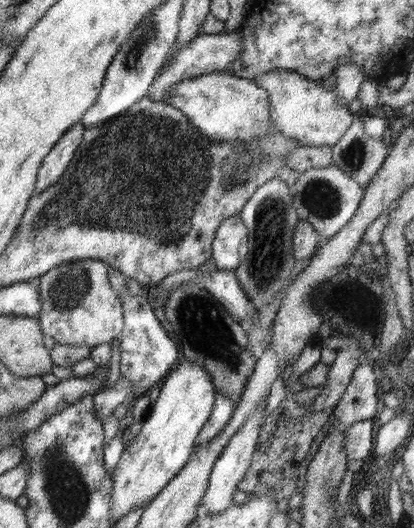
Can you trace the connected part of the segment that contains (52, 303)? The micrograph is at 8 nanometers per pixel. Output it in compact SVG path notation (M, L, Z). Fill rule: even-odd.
M94 259L68 261L46 271L37 279L41 311L37 316L49 345L89 346L112 343L123 331L123 310L119 294L109 281L109 266Z

